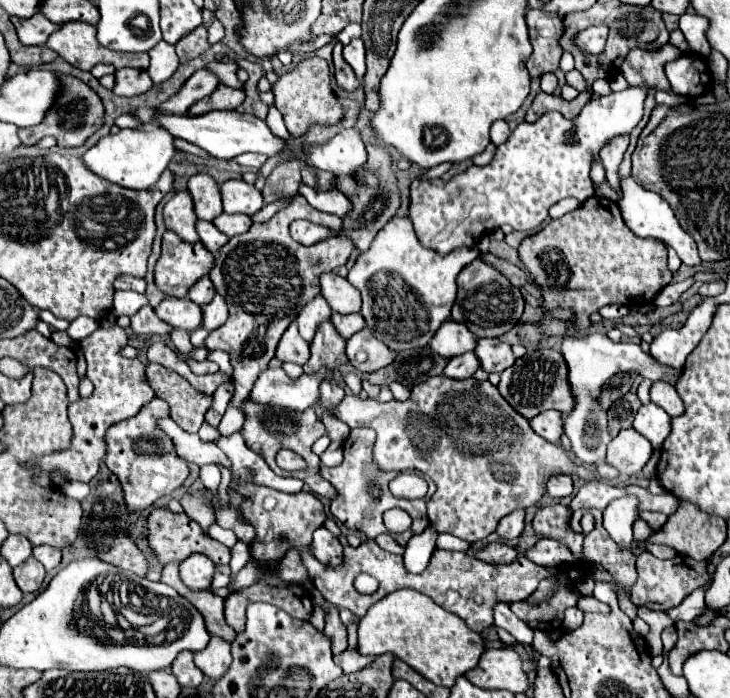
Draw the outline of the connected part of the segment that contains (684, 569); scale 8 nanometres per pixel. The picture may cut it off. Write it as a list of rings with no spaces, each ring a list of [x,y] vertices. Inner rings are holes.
[[[642,553],[638,557],[638,581],[630,589],[632,603],[638,607],[648,607],[652,611],[668,611],[668,609],[680,605],[682,599],[686,595],[690,595],[696,587],[706,585],[708,579],[710,579],[710,575],[706,571],[706,563],[688,561],[688,557],[680,557],[680,555],[676,555],[674,559],[668,559],[668,561],[660,561],[652,553]]]

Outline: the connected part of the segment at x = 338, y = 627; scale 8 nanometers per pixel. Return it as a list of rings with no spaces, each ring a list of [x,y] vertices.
[[[326,603],[328,615],[326,615],[326,627],[324,627],[324,635],[332,641],[332,653],[338,655],[342,651],[346,651],[346,629],[340,623],[338,617],[338,607]]]

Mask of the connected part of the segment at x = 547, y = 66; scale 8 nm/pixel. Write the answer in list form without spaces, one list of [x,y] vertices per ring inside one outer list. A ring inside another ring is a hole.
[[[528,9],[526,25],[530,31],[530,43],[534,47],[530,59],[526,61],[530,77],[540,77],[544,73],[556,71],[562,57],[562,49],[558,47],[558,39],[564,33],[562,19],[552,13]]]

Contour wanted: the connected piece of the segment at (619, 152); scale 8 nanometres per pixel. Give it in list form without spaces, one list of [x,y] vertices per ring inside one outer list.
[[[628,135],[612,139],[612,141],[600,151],[600,161],[602,161],[604,169],[606,169],[606,181],[608,181],[608,185],[618,193],[618,199],[616,199],[616,201],[622,199],[618,167],[620,167],[620,163],[622,163],[622,155],[624,155],[626,147],[628,147]]]

